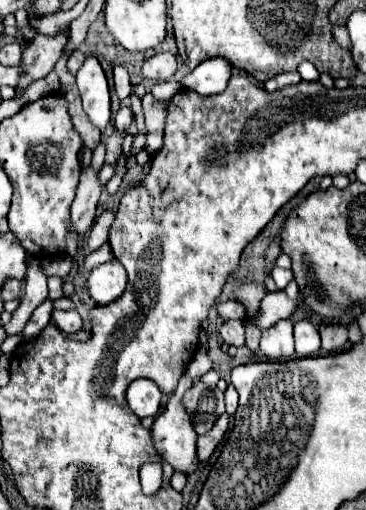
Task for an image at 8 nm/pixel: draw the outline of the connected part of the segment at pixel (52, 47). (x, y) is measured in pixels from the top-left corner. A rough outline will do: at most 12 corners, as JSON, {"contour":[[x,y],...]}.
{"contour":[[70,30],[38,34],[20,64],[30,64],[30,82],[46,76],[64,52]]}

